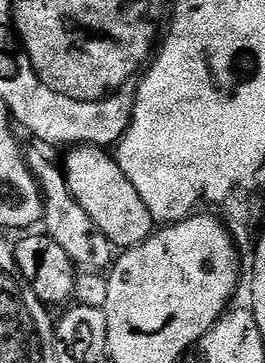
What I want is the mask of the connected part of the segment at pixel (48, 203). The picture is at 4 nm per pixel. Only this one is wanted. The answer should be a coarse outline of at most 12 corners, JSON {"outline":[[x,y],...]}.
{"outline":[[58,165],[37,170],[42,229],[82,271],[106,271],[111,242]]}

